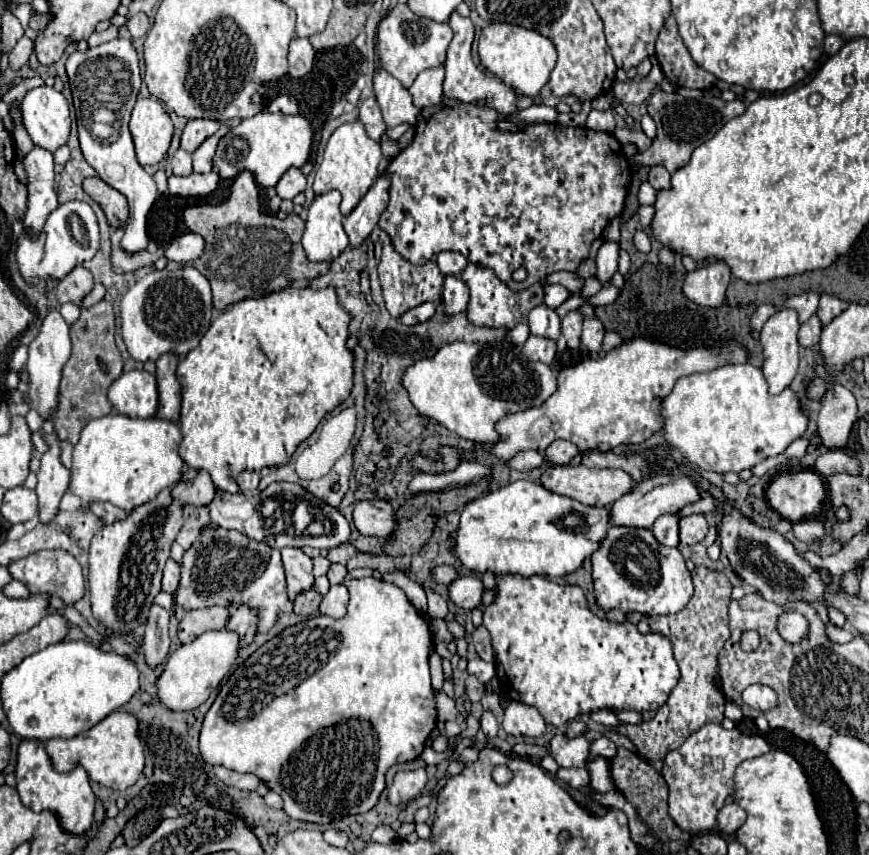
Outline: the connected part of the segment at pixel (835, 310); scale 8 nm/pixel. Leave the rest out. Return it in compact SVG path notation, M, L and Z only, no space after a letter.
M821 294L821 302L819 302L817 316L821 318L823 326L827 326L827 324L829 324L835 316L839 316L847 306L849 306L847 300L841 300L841 298L831 296L831 294Z

